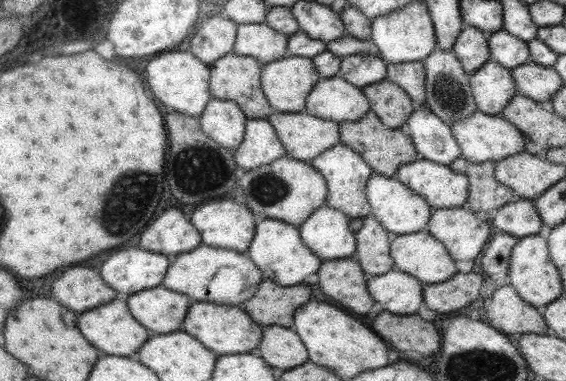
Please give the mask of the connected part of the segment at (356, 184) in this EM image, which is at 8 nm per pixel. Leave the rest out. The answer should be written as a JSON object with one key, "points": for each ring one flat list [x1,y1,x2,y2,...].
{"points":[[337,144,316,155,308,163,322,174,327,185,325,205,338,209,349,216,349,219,358,219,371,213,365,194,365,183,373,174,373,169,352,148]]}

